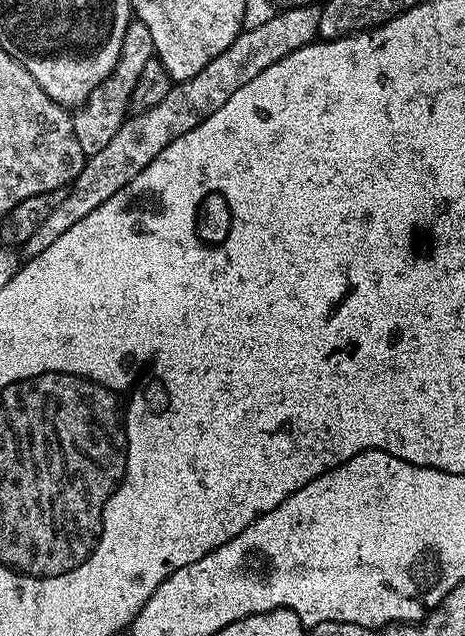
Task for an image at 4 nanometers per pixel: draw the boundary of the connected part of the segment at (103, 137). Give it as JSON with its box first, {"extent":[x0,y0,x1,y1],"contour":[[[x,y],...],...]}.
{"extent":[71,18,154,157],"contour":[[[135,18],[129,20],[126,34],[122,38],[120,57],[112,73],[93,89],[83,103],[75,105],[71,113],[74,138],[78,138],[78,146],[82,146],[85,157],[102,154],[110,138],[114,138],[114,134],[118,134],[118,130],[123,128],[130,112],[134,86],[138,86],[138,78],[142,74],[142,69],[146,67],[146,62],[150,62],[153,58],[154,38],[150,38],[150,30],[146,30],[146,26],[140,20]]]}

